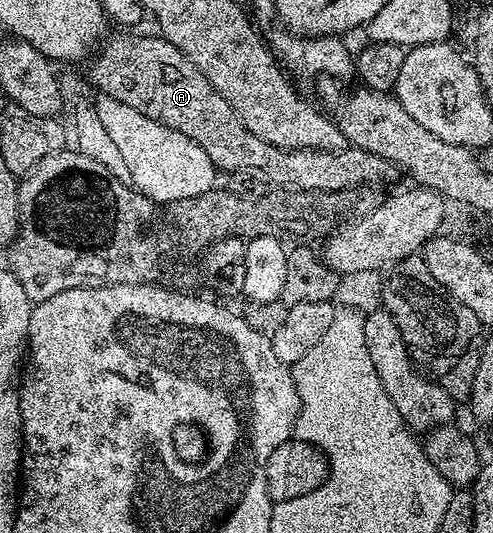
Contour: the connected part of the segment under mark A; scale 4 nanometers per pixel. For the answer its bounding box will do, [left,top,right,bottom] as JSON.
[88,35,394,192]

